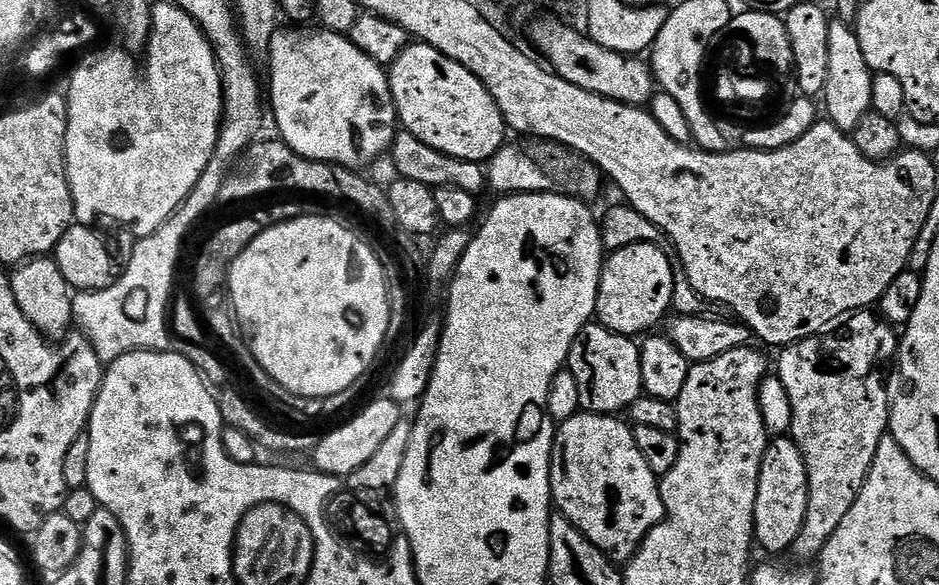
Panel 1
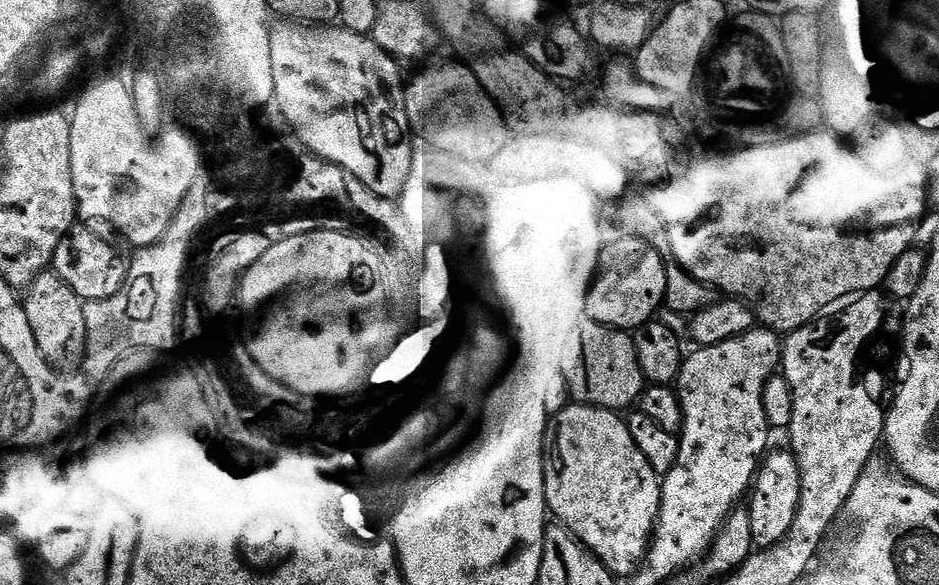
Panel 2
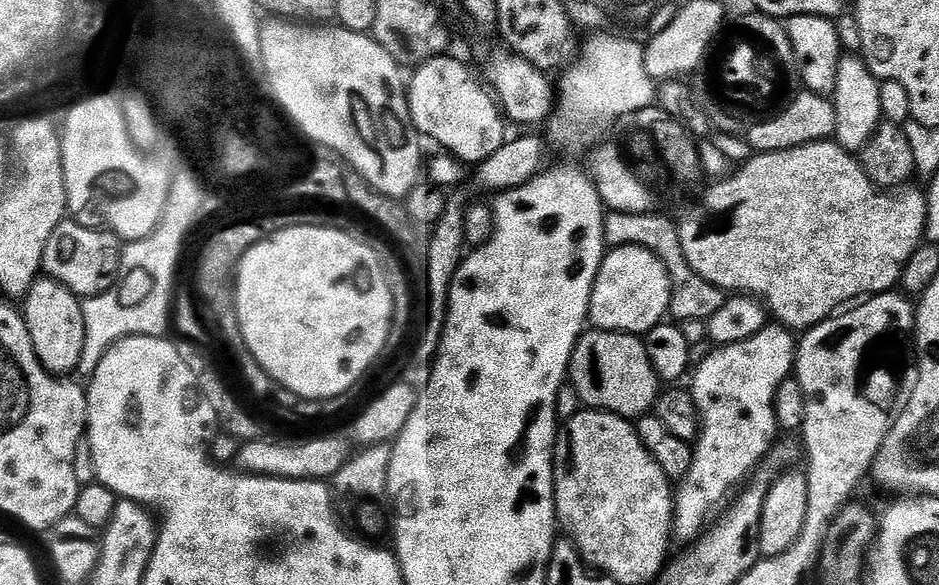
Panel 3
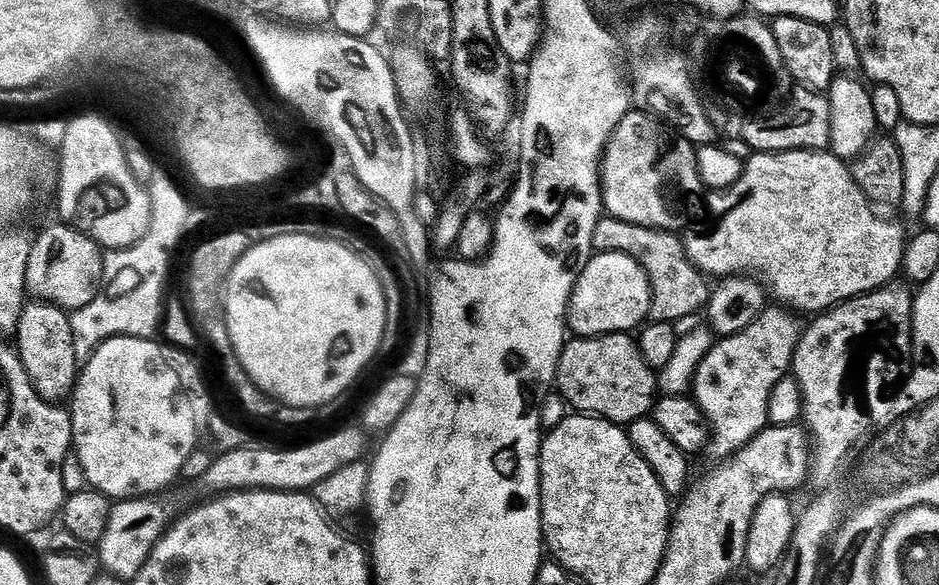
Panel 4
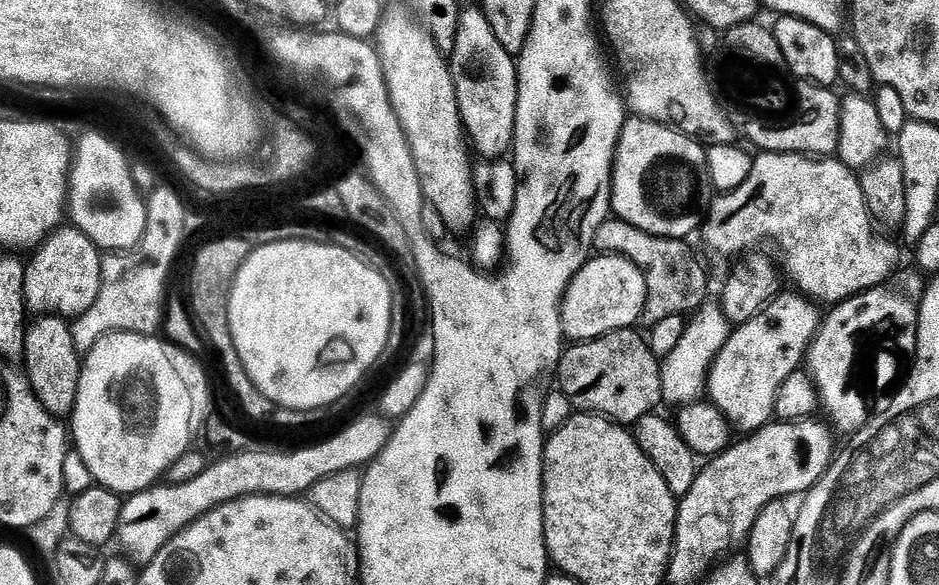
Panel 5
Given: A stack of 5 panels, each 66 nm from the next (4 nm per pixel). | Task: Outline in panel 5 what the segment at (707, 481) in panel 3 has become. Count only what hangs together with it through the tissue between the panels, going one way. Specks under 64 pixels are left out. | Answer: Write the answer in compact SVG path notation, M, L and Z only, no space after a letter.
M802 294L784 295L777 295L776 299L768 301L759 314L750 318L750 322L739 325L731 333L708 372L706 392L711 403L715 404L733 429L741 428L744 434L757 432L773 419L782 382L786 382L786 378L790 378L790 374L794 374L805 363L812 340L822 323L821 309L813 301Z

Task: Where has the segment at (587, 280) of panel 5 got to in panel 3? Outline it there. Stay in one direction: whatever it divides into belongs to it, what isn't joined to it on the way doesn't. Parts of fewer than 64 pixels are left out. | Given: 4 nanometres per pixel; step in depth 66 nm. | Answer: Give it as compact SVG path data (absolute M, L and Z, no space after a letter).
M621 244L605 255L593 282L588 320L602 332L630 332L643 337L669 315L672 279L666 266L640 244Z

